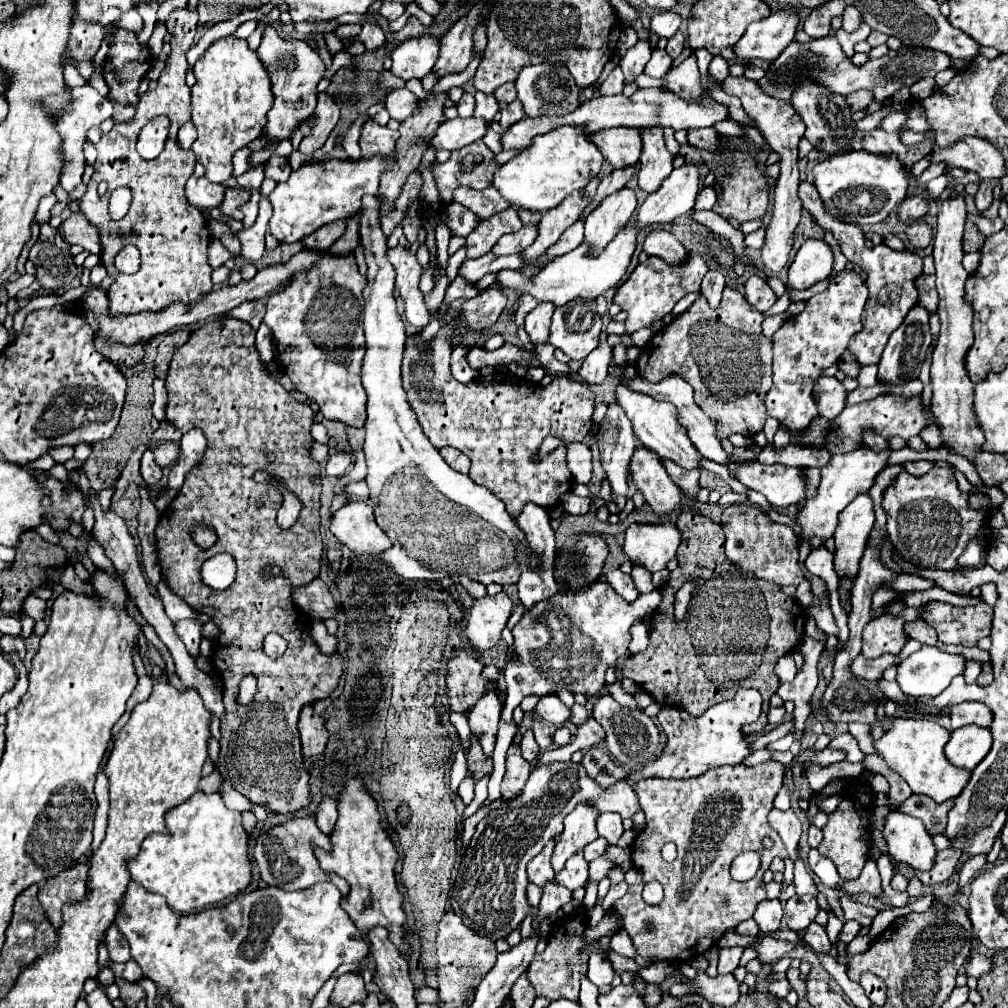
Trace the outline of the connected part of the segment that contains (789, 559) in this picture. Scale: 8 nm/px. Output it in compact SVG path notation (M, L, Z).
M738 504L728 506L722 514L722 530L726 534L726 556L732 560L734 566L754 572L758 578L774 582L774 584L794 584L798 586L800 576L802 580L804 570L800 568L800 548L796 532L792 532L790 526L774 522L768 514L760 512L756 506L750 504Z

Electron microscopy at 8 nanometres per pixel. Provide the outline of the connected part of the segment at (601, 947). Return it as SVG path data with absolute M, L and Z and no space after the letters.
M578 912L572 916L562 916L556 922L552 922L552 930L548 936L548 944L544 952L534 956L534 962L530 962L526 976L530 984L534 986L538 996L546 996L550 1000L558 998L568 998L568 1000L578 1000L578 990L580 990L580 978L586 976L588 972L588 958L592 952L608 952L610 950L610 938L614 936L616 930L610 930L606 936L598 938L598 946L592 950L586 950L586 940L584 940L584 930L586 930L586 914Z

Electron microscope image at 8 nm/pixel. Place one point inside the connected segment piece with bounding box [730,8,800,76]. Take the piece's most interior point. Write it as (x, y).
(766, 39)

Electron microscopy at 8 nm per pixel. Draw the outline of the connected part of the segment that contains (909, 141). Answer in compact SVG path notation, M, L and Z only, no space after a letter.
M906 130L906 132L902 132L902 142L906 144L906 146L914 146L914 144L918 144L918 142L922 142L924 138L932 138L934 140L934 132L928 132L928 134L916 134L916 132L910 132L910 130Z

